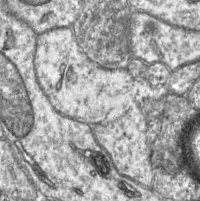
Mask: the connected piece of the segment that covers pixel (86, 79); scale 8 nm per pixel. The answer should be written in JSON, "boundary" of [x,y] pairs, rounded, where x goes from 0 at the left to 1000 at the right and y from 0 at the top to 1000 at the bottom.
{"boundary":[[[355,134],[185,174],[170,333],[190,413],[270,542],[445,622],[555,607],[720,493],[790,498],[845,463],[835,418],[770,433],[725,388],[670,388],[635,343],[525,343],[455,303],[390,224]]]}

